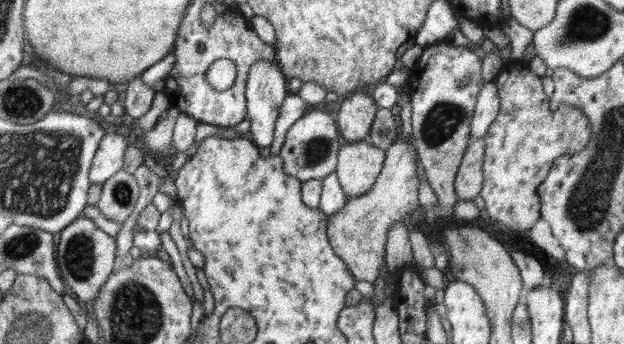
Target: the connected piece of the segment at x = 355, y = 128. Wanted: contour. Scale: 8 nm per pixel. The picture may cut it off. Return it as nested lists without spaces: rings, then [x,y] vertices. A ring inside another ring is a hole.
[[[360,90],[347,96],[339,113],[334,115],[342,138],[349,144],[361,142],[369,135],[378,109],[373,97]]]

